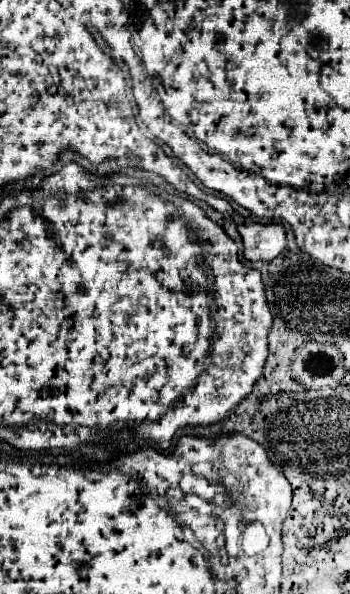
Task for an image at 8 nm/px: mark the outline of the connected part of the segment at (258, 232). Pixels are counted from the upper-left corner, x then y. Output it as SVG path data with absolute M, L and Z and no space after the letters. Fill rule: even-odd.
M243 219L237 223L237 231L243 237L243 257L247 261L271 261L273 257L281 255L285 249L285 229L277 223L255 223L251 219Z

